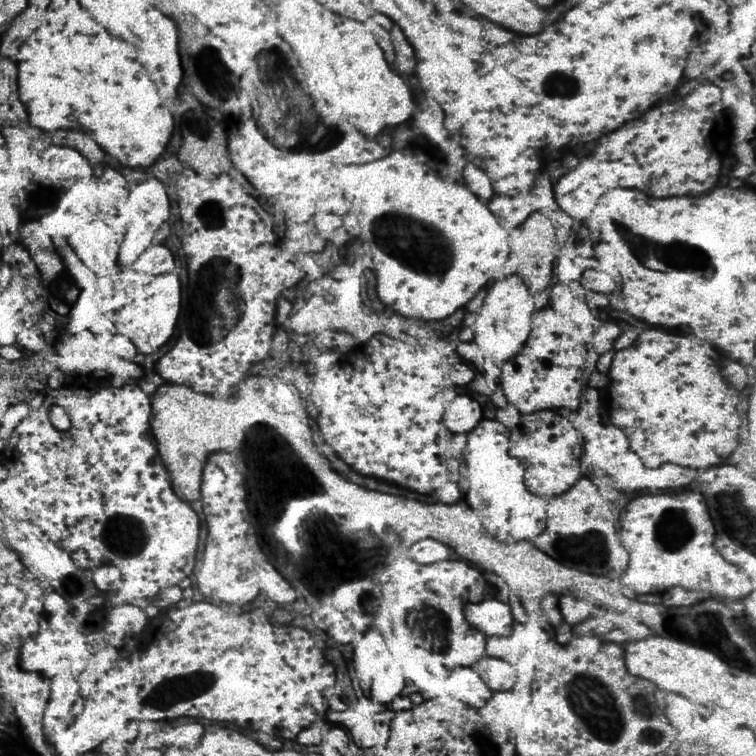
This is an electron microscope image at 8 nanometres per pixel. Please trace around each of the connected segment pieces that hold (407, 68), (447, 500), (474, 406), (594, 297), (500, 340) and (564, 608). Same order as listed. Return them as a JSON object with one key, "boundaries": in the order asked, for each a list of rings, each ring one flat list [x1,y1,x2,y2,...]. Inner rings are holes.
{"boundaries":[[[394,26,390,30,390,36,392,36,392,42,394,42,394,48,396,48,396,70,400,74,412,74,414,68,416,68,416,56,414,56,414,50,412,46,408,44,406,36,402,34,402,30,398,26]],[[446,482,440,490,438,490,438,498,440,502,444,504,456,504,462,500,462,492,460,492,460,486,456,482]],[[458,394,446,406,444,424,446,424,446,428,450,432,468,434,480,420,482,420,482,408,480,408,480,404,474,398,466,396,466,394]],[[588,292,586,302,590,308,604,308,604,306,608,306,608,296,600,294,600,292]],[[508,276,508,278,496,280,488,288,482,308,480,312,474,314,474,322,470,324,474,332,474,342,480,346,484,358,490,358,496,364,502,364,508,358,516,356,522,344,528,340,532,312,534,312,534,298,522,278]],[[564,594,560,596,560,612,564,616,564,620,570,624,570,626,576,626,580,622,584,622,588,616,590,616,590,610,588,610,588,604,584,600,578,600,572,596,572,594]]]}

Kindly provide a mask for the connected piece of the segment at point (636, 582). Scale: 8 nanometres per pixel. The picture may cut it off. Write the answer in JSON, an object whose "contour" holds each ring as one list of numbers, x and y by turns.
{"contour":[[686,488,676,492,638,494,624,506,618,528,620,540,630,552,628,570,620,576,620,582,636,594,660,594,680,586,684,590,706,590,724,600,740,600,752,592,748,574,726,562,714,546,716,530,706,500,698,490]]}

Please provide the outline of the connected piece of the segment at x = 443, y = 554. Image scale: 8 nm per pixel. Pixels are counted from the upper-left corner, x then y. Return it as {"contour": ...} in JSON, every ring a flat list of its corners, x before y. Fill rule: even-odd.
{"contour":[[426,538,426,540,420,540,414,546,410,546,408,556,420,564,432,564,438,560,448,560,452,556,452,550,438,540]]}

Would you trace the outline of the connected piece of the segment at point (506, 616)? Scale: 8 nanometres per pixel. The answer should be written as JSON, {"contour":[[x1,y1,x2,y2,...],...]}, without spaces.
{"contour":[[488,598,478,604,466,602,464,616,474,628,482,630,486,636,508,636,512,632,514,620,510,614,510,606,496,598]]}

